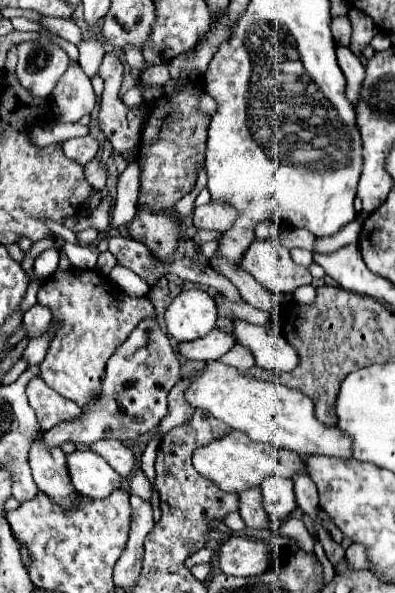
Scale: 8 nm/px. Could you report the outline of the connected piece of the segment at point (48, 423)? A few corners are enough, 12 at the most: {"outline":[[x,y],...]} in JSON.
{"outline":[[28,384],[30,406],[42,430],[82,416],[82,408],[48,388]]}

